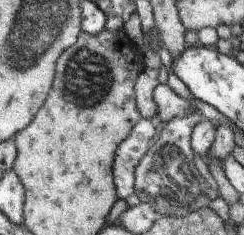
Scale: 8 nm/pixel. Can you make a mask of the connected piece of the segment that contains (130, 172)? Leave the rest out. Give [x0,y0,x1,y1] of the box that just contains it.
[114,118,157,207]

